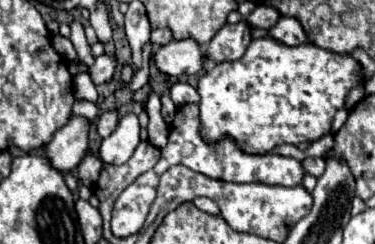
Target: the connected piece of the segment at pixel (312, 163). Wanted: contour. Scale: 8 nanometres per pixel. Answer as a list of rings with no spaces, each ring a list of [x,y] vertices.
[[[305,158],[303,160],[303,168],[305,168],[306,173],[318,178],[325,171],[326,163],[323,158]]]

